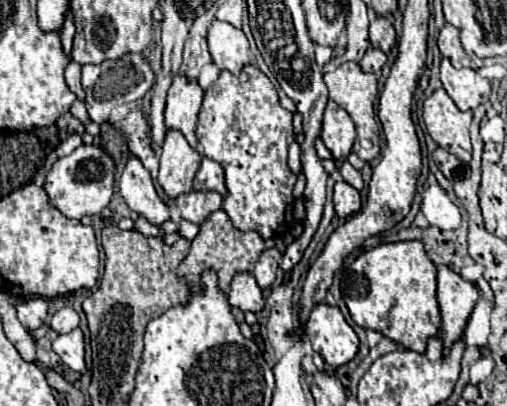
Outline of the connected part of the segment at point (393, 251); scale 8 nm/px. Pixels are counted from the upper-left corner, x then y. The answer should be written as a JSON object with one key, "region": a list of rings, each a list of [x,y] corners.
{"region":[[[421,240],[375,246],[359,254],[341,280],[341,294],[355,324],[377,330],[415,352],[425,352],[427,340],[439,334],[441,316],[435,290],[437,268]]]}

